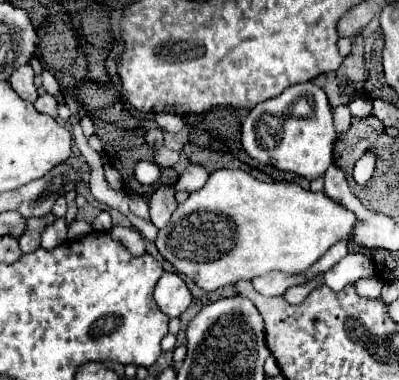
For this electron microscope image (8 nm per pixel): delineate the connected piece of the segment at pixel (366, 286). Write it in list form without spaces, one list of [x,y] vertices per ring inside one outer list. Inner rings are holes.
[[[370,276],[370,278],[364,278],[364,280],[358,280],[354,286],[356,286],[356,292],[364,298],[380,298],[380,290],[382,290],[382,280],[378,276]]]

